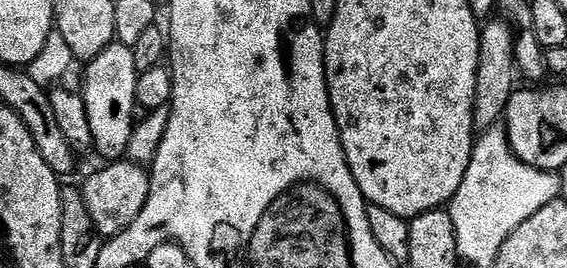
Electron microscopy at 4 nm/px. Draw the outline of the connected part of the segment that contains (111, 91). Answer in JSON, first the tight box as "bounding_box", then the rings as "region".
{"bounding_box":[81,41,138,161],"region":[[[118,41],[111,43],[93,60],[86,64],[85,81],[81,87],[81,94],[86,103],[89,125],[93,139],[94,152],[98,152],[105,161],[117,161],[121,159],[128,149],[130,137],[135,126],[135,118],[133,115],[137,112],[136,101],[136,81],[138,79],[138,71],[133,60],[132,49],[125,46],[124,43]]]}

